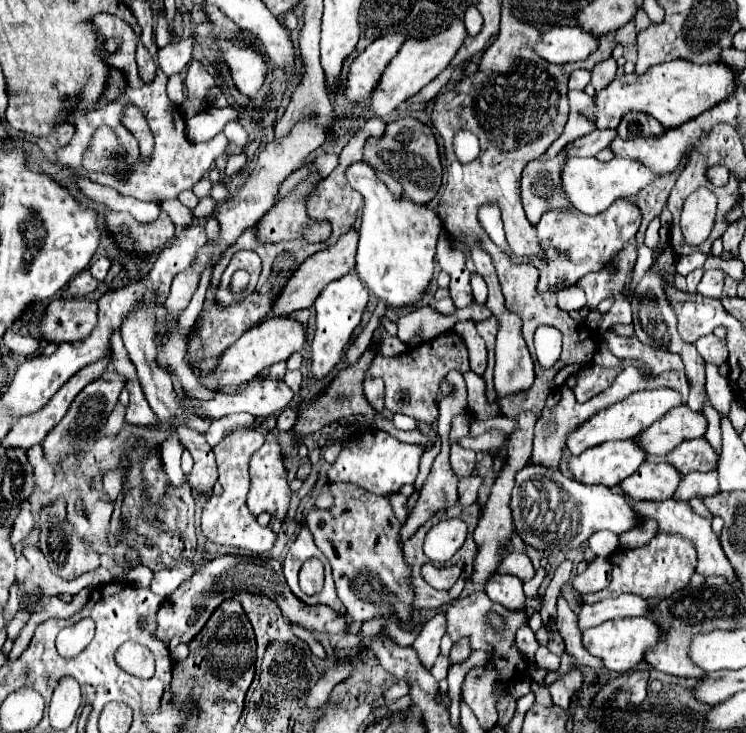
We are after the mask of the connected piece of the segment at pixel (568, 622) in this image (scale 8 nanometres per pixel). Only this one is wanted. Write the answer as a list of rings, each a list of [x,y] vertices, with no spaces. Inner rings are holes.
[[[564,597],[558,599],[558,617],[556,617],[558,631],[566,643],[566,651],[580,663],[593,669],[604,669],[604,661],[600,657],[594,657],[588,653],[588,649],[582,643],[582,631],[576,623],[576,611],[570,609]]]

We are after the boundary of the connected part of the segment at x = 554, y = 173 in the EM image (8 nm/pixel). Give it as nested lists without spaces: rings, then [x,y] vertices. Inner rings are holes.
[[[566,147],[552,159],[540,155],[538,159],[530,161],[522,171],[520,181],[520,195],[526,217],[532,225],[540,221],[540,217],[552,209],[568,209],[570,201],[560,189],[562,169],[568,161]]]

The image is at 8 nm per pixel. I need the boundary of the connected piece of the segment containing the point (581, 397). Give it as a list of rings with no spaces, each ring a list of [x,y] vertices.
[[[596,363],[588,365],[588,369],[584,369],[584,373],[578,375],[576,387],[574,387],[574,395],[580,403],[592,399],[594,395],[602,393],[604,389],[608,389],[614,381],[614,377],[620,373],[622,369],[604,369]]]

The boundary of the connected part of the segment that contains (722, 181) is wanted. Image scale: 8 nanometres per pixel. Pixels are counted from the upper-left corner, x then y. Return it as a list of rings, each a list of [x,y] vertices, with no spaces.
[[[712,167],[708,171],[708,179],[714,185],[726,185],[726,181],[728,181],[728,169],[724,169],[724,167]]]

